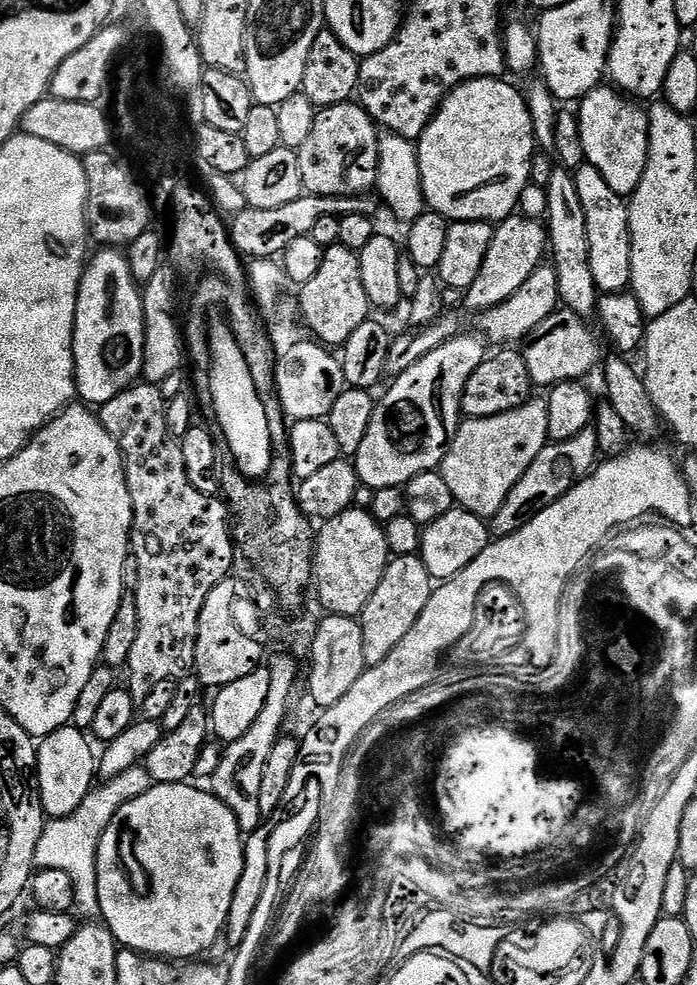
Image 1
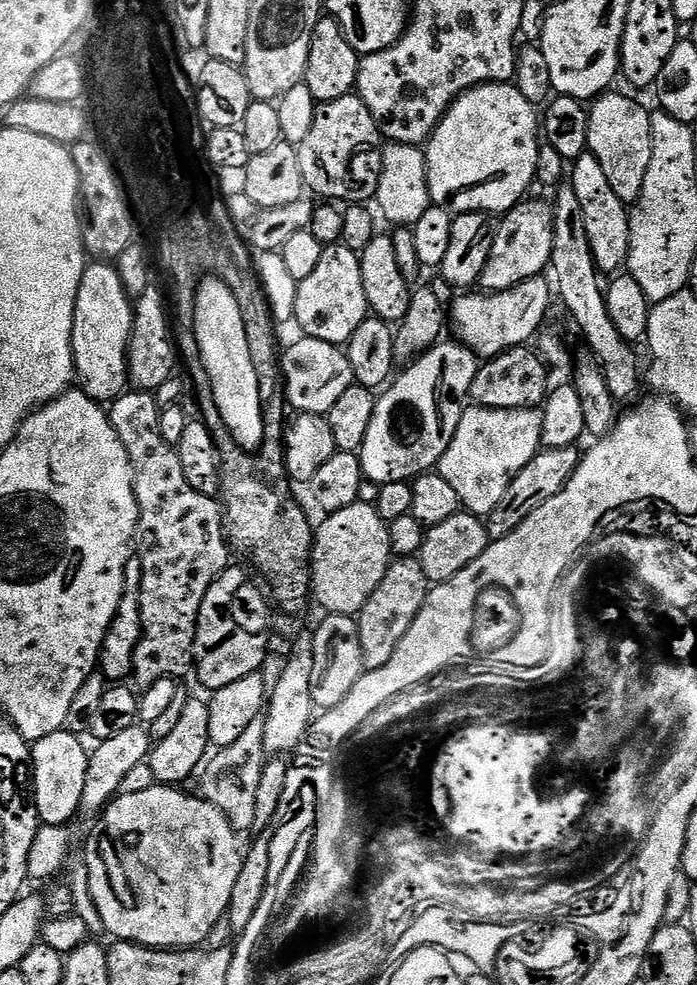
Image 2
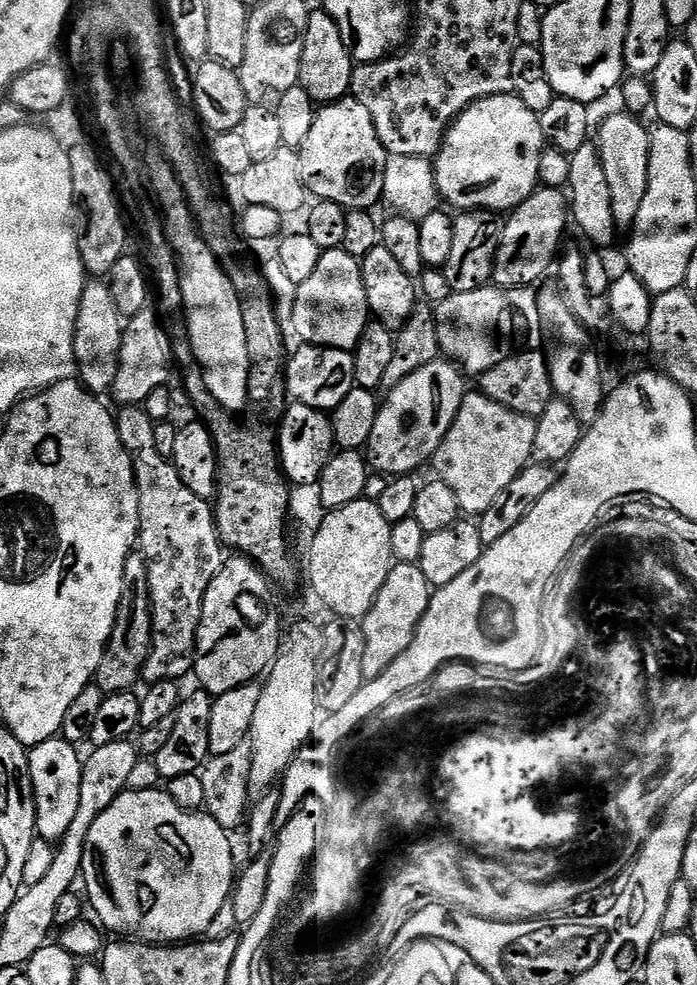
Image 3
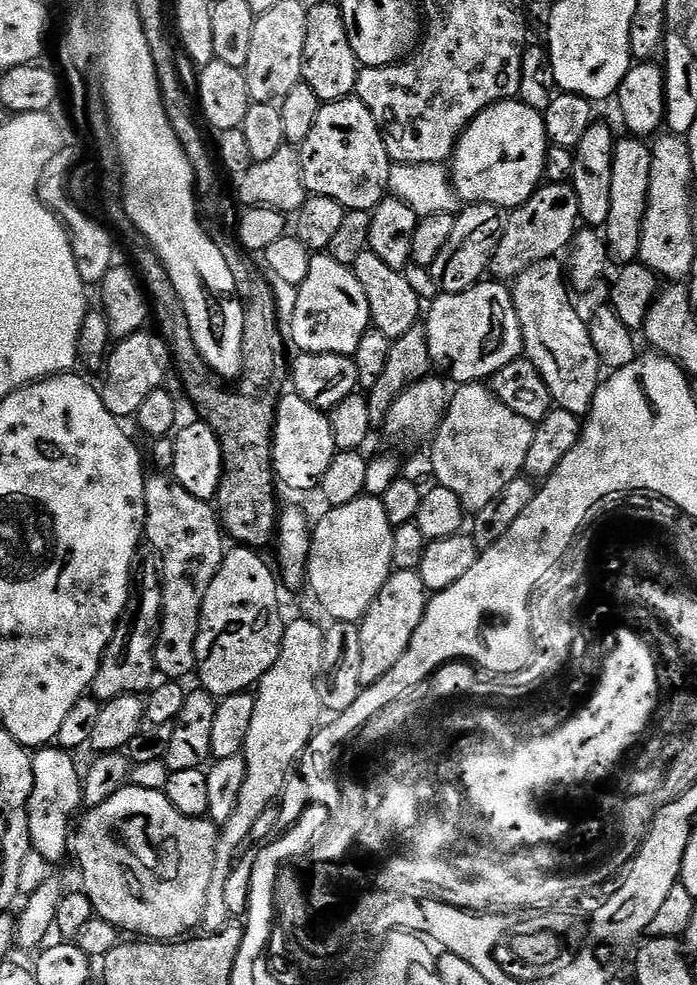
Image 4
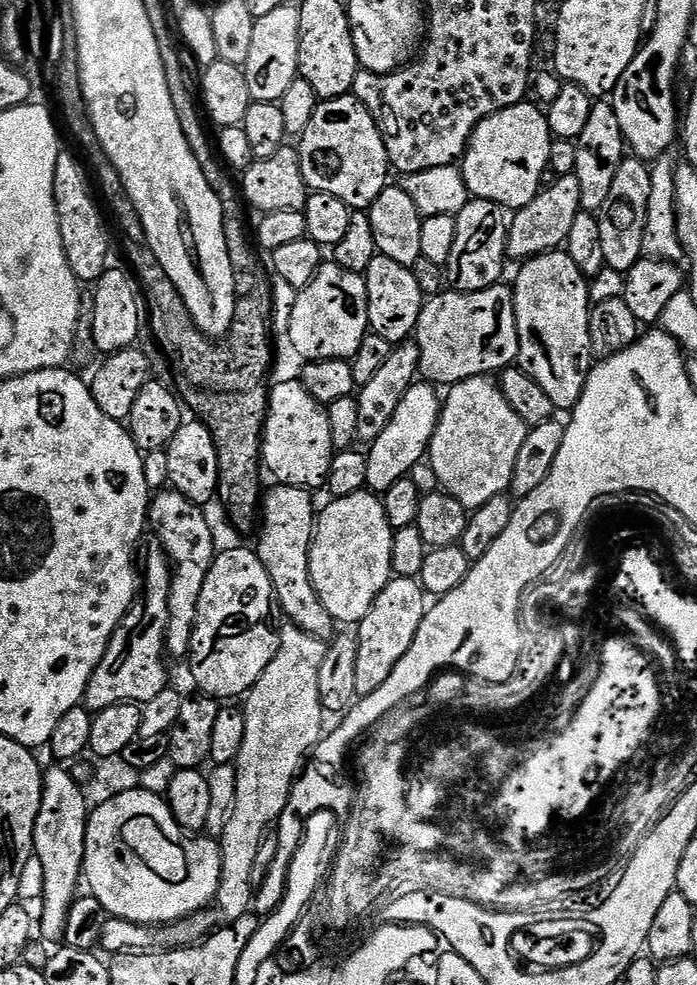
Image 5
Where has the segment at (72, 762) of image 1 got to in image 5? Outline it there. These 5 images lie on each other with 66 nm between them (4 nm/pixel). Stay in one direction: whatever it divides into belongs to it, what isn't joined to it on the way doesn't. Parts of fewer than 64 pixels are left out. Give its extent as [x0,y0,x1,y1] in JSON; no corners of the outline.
[34,766,90,941]

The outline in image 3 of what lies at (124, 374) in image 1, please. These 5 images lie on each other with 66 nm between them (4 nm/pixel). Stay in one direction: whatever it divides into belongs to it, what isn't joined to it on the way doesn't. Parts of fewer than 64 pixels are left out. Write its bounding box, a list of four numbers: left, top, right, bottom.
[74,278,122,394]

